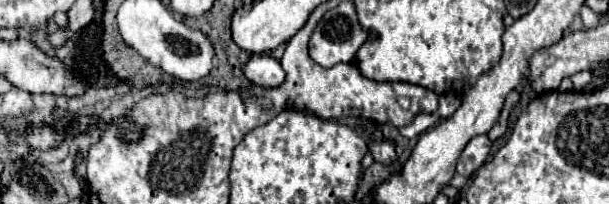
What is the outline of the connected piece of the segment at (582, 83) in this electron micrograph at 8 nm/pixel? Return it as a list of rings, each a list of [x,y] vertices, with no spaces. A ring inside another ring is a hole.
[[[590,70],[581,71],[571,76],[571,82],[573,82],[575,90],[581,90],[581,88],[585,88],[585,86],[587,86],[591,80],[593,80],[593,74]]]

